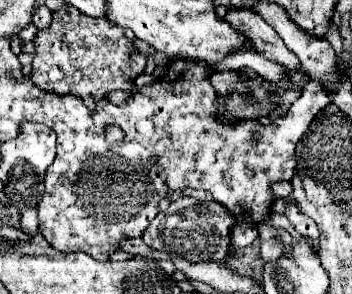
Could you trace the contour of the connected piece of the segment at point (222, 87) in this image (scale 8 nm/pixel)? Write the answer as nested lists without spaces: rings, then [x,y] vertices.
[[[225,70],[225,72],[211,72],[209,78],[211,78],[211,86],[215,88],[215,92],[219,96],[227,96],[227,90],[233,84],[237,84],[239,74],[235,74],[235,70]]]

